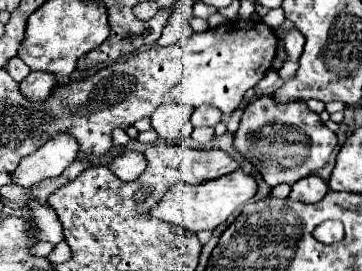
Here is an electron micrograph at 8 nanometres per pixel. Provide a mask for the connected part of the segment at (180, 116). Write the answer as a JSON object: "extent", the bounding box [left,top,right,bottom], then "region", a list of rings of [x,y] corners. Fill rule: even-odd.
{"extent":[152,105,192,143],"region":[[[160,105],[152,113],[152,127],[154,131],[168,143],[186,141],[190,139],[192,125],[190,125],[192,109],[188,105]]]}

